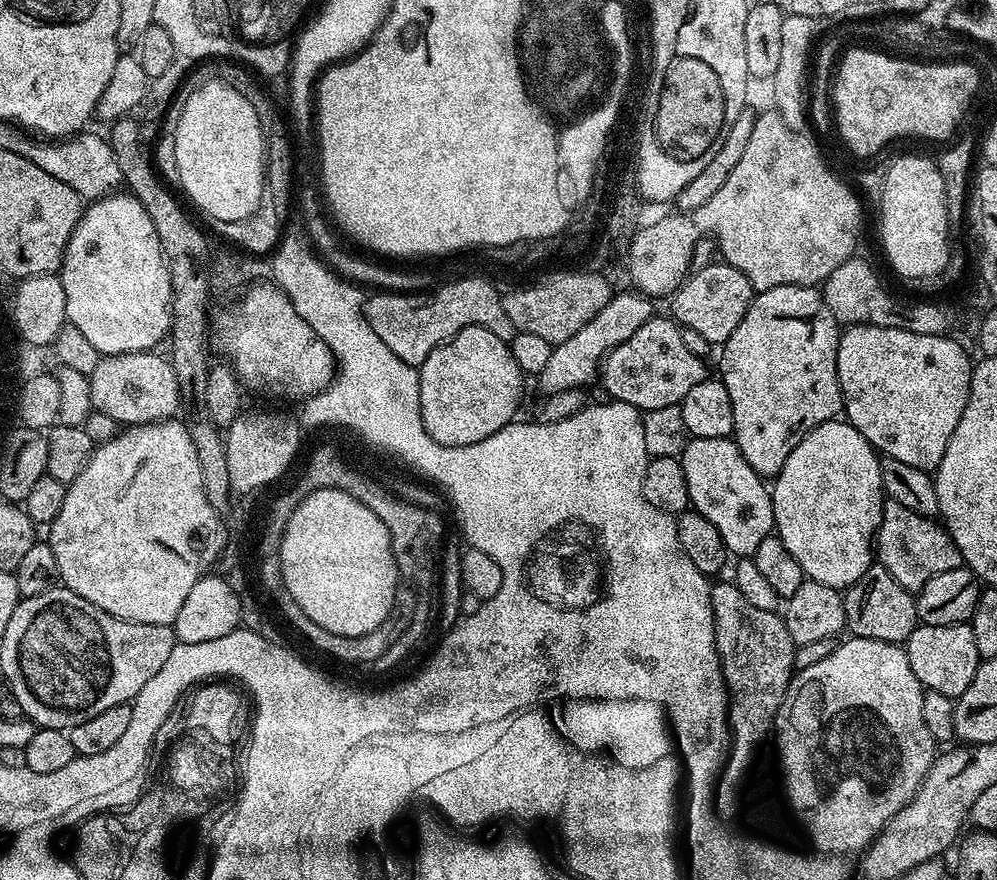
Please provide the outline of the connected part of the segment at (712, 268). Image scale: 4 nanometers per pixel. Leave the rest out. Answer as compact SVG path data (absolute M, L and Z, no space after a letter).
M713 262L705 269L691 273L676 289L670 300L670 316L680 328L694 330L697 334L702 334L706 342L714 346L723 346L730 334L738 330L738 322L742 322L753 299L752 283L748 281L746 274L742 274L742 270L726 262Z

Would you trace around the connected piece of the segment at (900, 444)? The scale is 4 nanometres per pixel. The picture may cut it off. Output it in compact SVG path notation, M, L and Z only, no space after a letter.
M854 324L841 331L836 369L844 395L843 415L877 453L906 462L906 466L925 470L935 470L942 462L950 434L954 434L958 418L962 418L962 410L966 410L974 367L973 361L968 361L963 346L948 339L952 338L914 334L905 328L883 328L873 324Z

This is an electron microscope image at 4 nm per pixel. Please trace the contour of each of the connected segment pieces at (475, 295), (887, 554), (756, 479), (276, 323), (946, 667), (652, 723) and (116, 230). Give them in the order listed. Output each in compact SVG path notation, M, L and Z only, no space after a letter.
M468 276L465 280L454 281L453 284L442 284L435 290L424 290L419 294L384 290L367 297L364 317L368 319L368 325L374 330L374 334L378 334L378 338L382 338L382 342L386 342L386 346L390 346L394 354L398 354L398 358L402 358L402 362L406 362L411 368L419 369L420 364L426 362L426 358L430 358L430 354L439 344L443 344L454 334L470 326L488 328L490 334L498 334L498 338L509 342L516 337L514 322L510 322L510 314L506 314L504 309L502 292L499 292L490 281L483 280L480 276Z
M889 499L883 501L880 526L874 532L874 552L878 563L894 574L894 582L913 594L926 586L930 578L946 574L946 570L954 570L962 564L960 552L948 537L948 529L943 523L922 514L914 514L914 510L906 510L906 506Z
M692 438L684 447L684 453L678 457L682 470L686 470L686 486L688 499L695 511L701 512L714 526L718 526L718 534L722 534L722 542L729 553L736 558L755 557L762 538L773 535L776 522L776 511L772 508L772 494L765 477L760 476L742 458L742 450L736 445L735 439L722 438Z
M275 283L256 284L233 308L215 313L210 324L214 333L214 344L225 352L227 363L232 365L240 383L249 393L261 392L264 396L277 396L280 400L297 400L303 402L310 396L317 396L336 378L336 360L332 351L310 330L310 326L294 310L290 298Z
M968 622L950 626L917 623L906 642L906 651L910 658L910 670L914 670L918 682L929 692L953 698L966 694L966 686L974 682L974 674L981 662L978 646L974 642L974 630Z
M616 699L600 708L594 706L590 710L596 710L598 718L590 718L588 722L584 716L578 716L578 722L576 722L578 732L570 732L574 730L570 728L574 724L566 722L566 720L574 722L574 716L568 718L568 712L559 713L556 722L557 733L575 751L584 754L600 754L600 751L604 750L612 755L609 757L621 768L632 771L649 768L654 762L667 759L673 753L674 738L668 723L667 711L660 704L644 699Z
M113 194L93 200L81 211L80 221L64 251L59 277L66 290L67 323L82 330L86 342L100 352L101 357L151 352L156 344L165 343L172 327L172 279L168 259L158 242L158 230L150 222L150 214L131 194Z

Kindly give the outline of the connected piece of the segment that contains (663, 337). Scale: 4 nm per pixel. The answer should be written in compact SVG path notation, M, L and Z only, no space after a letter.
M653 315L626 342L604 353L604 363L598 373L599 383L604 383L607 394L613 400L621 400L639 408L641 413L662 410L662 406L674 406L690 394L698 382L709 379L710 372L705 361L682 343L682 334L671 319L663 320Z

